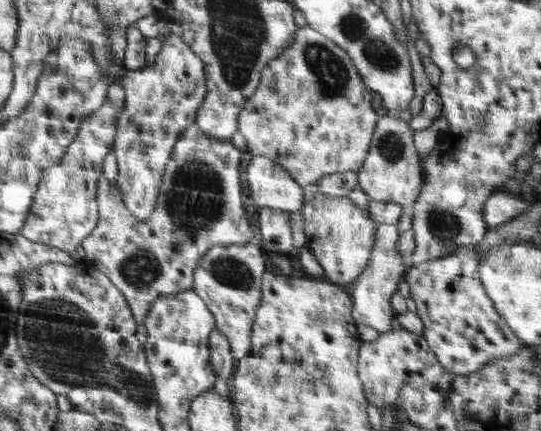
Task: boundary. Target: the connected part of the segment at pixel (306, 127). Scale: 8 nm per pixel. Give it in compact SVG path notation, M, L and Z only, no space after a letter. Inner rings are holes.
M307 25L304 28L297 28L295 31L294 40L287 47L282 54L272 59L270 64L262 69L259 85L256 87L254 94L247 98L246 103L243 104L240 113L238 114L238 132L246 139L248 144L247 152L252 156L260 155L272 159L276 164L284 167L286 172L296 181L300 186L304 187L306 184L315 184L318 179L327 174L334 174L338 172L358 172L366 155L369 151L369 144L376 128L376 122L379 120L378 114L372 106L372 90L362 81L360 73L356 71L350 55L344 50L340 49L330 38L325 38L316 30L309 28Z

